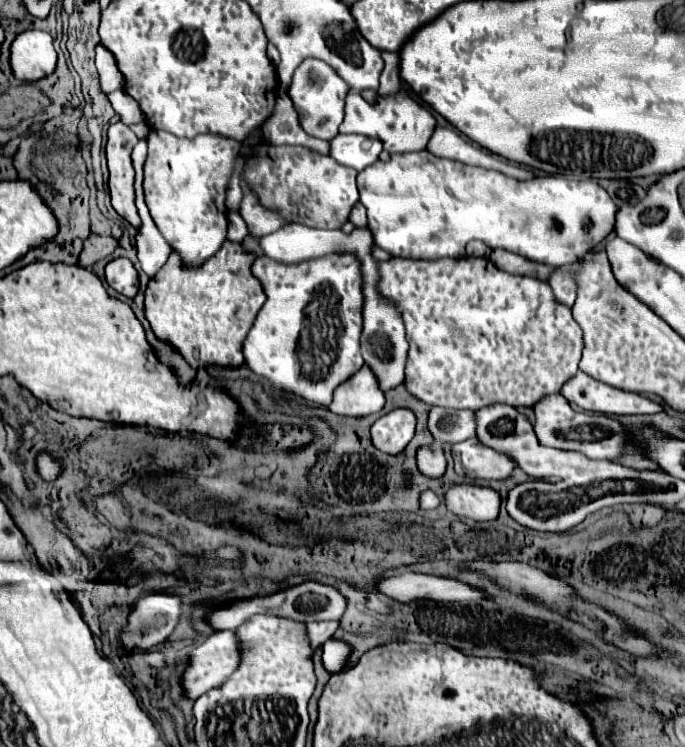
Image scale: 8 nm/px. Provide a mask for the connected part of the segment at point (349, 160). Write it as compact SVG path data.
M335 135L329 141L329 155L345 165L353 167L355 171L363 171L365 167L373 165L383 151L383 143L379 139L369 139L363 135Z

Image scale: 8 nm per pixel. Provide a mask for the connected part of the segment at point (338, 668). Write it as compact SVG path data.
M327 639L323 645L323 665L331 675L343 673L349 669L349 659L353 655L353 647L341 639Z

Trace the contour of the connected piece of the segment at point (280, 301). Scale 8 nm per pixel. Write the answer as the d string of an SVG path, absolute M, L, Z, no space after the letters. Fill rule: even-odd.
M329 253L295 265L285 265L267 255L259 255L253 263L253 275L261 279L267 301L245 337L245 363L257 377L265 379L269 387L295 393L317 405L329 405L333 389L363 365L359 341L365 303L361 261L353 253Z

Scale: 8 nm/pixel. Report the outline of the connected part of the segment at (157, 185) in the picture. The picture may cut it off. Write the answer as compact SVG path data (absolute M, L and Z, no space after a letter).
M153 129L147 135L149 143L149 157L145 163L145 201L153 221L157 223L161 235L173 247L173 251L181 253L183 263L195 267L201 265L205 259L215 255L221 243L227 237L227 217L225 217L225 191L231 181L235 163L241 153L241 143L237 139L225 135L197 135L195 139L181 139L167 131Z

